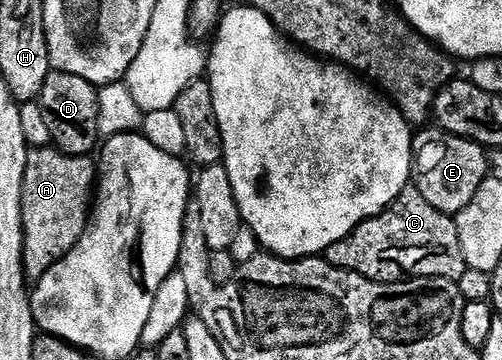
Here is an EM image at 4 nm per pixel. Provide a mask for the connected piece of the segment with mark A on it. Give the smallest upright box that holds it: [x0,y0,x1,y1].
[24,147,96,283]

